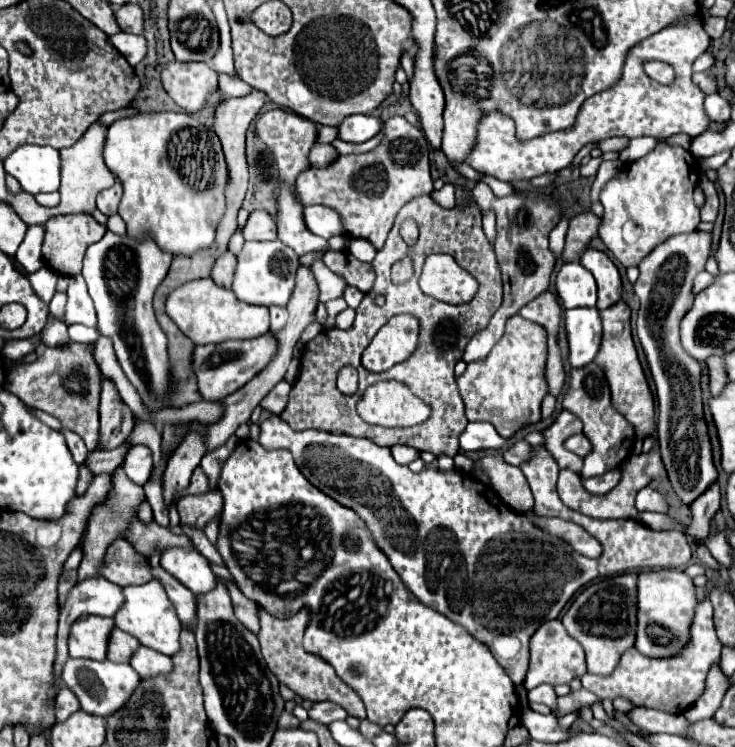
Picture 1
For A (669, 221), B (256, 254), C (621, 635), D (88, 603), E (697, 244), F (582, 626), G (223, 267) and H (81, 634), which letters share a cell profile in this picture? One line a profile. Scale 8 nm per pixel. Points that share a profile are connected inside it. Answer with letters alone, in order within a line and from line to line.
A
B
C F
D
E
G
H

